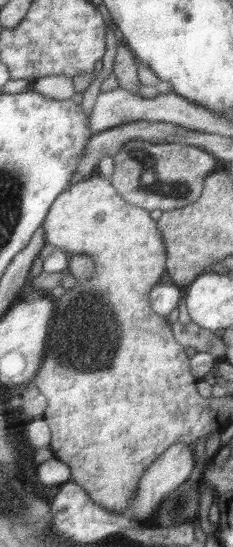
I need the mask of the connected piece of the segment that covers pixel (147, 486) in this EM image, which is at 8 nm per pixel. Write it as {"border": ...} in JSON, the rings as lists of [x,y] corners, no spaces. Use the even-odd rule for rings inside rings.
{"border":[[[174,443],[169,446],[153,463],[143,472],[143,476],[135,486],[135,492],[131,494],[131,519],[145,522],[153,511],[159,507],[159,503],[171,493],[175,491],[179,485],[183,485],[191,475],[191,471],[196,465],[196,456],[193,446],[185,445],[185,443]]]}

